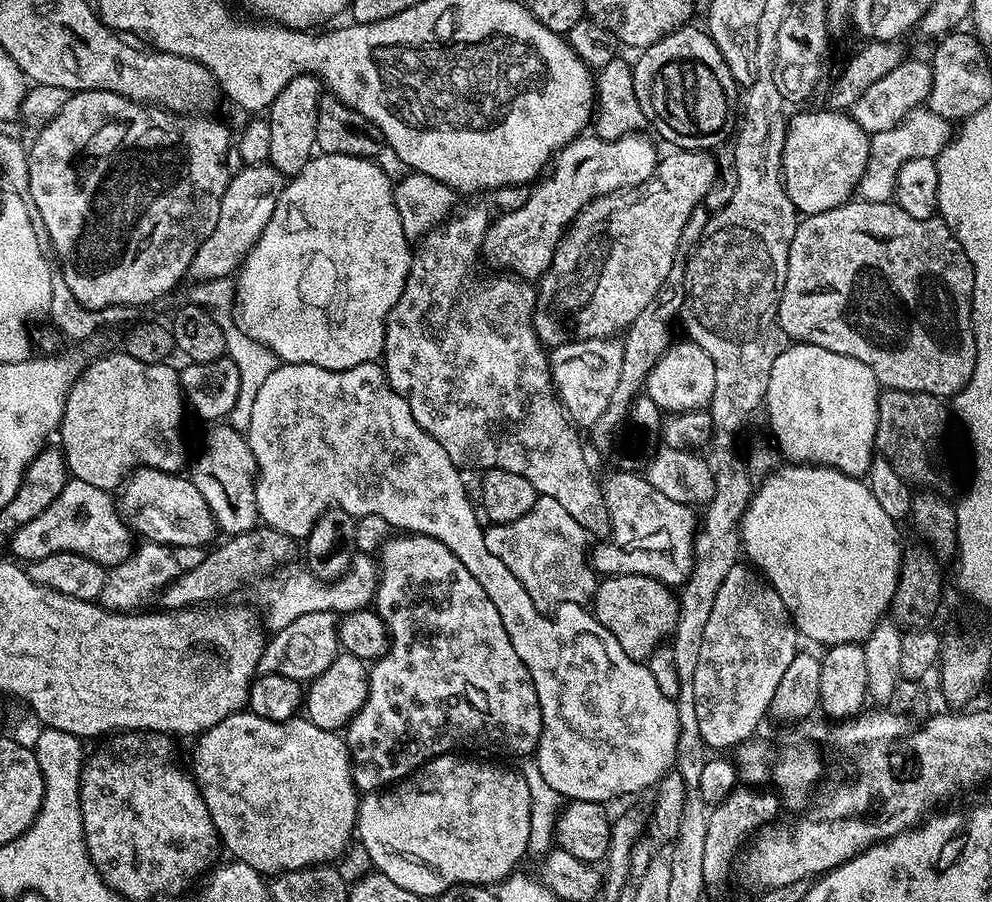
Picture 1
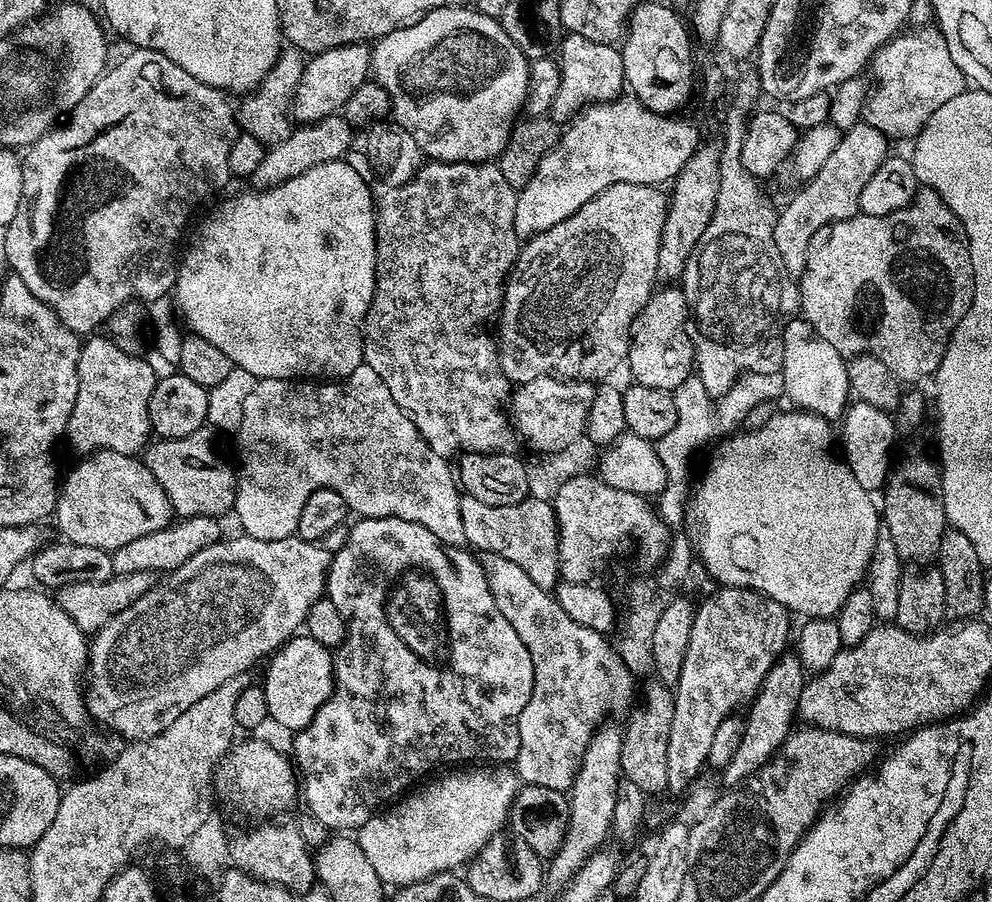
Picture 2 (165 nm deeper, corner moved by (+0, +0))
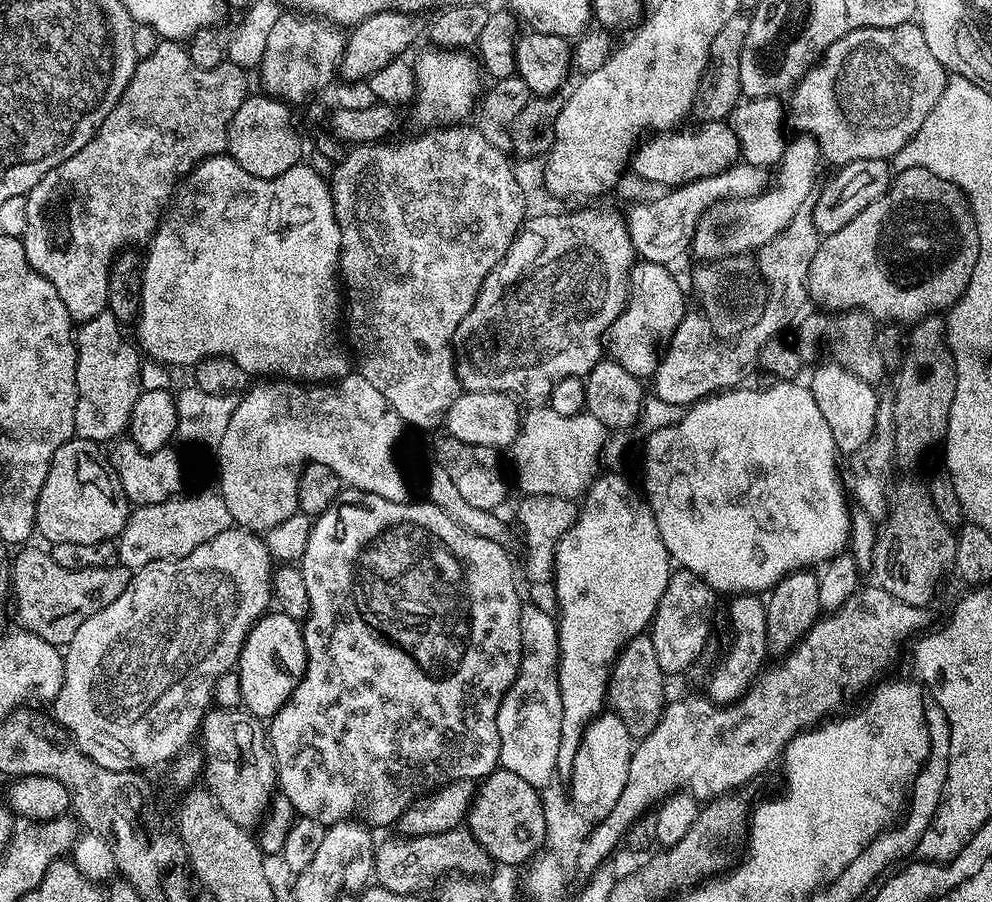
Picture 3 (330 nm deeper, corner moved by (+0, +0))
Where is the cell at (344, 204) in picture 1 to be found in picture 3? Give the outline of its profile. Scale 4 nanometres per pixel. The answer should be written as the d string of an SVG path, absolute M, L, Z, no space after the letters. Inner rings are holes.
M221 154L221 155L218 155L218 156L212 156L212 157L211 157L211 158L210 158L210 159L208 159L208 160L203 160L203 162L201 162L201 164L197 164L197 165L196 165L196 167L195 167L195 168L193 168L193 169L192 169L192 171L191 171L191 172L189 172L189 173L188 173L188 175L187 175L187 176L185 176L185 177L184 177L184 179L183 179L183 181L182 181L182 183L181 183L181 184L180 184L180 185L179 185L179 187L177 187L177 189L176 189L176 191L175 191L175 193L174 193L174 195L173 195L173 197L172 197L172 199L171 199L171 201L170 201L170 203L169 203L169 205L168 205L168 207L167 207L167 209L166 209L166 211L165 211L165 212L164 212L164 213L163 213L163 216L162 216L162 219L161 219L161 222L160 222L160 224L159 224L159 225L157 225L157 227L156 227L156 230L155 230L155 232L153 232L153 234L152 234L152 239L151 239L151 240L149 240L149 241L148 241L148 243L147 243L147 245L146 245L146 251L148 251L148 253L146 253L146 254L145 254L145 253L143 253L143 256L142 256L142 271L141 271L141 274L140 274L140 277L141 277L141 278L142 278L142 298L141 298L141 299L140 299L140 314L139 314L139 316L137 316L137 317L136 317L136 319L135 319L135 321L134 321L134 327L136 327L136 336L137 336L137 338L136 338L136 337L135 337L135 339L136 339L136 340L137 340L137 341L138 341L138 348L139 348L139 351L140 351L140 352L141 352L141 353L143 353L143 355L144 355L144 356L145 356L145 357L147 357L147 359L148 359L148 356L149 356L149 358L150 358L150 359L152 359L152 360L157 360L157 362L158 362L158 363L160 363L160 364L189 364L189 366L195 366L195 365L197 365L197 364L199 364L199 363L200 363L200 361L202 361L202 360L208 360L208 359L210 359L210 357L211 357L211 356L228 356L228 357L229 357L229 359L231 359L231 360L233 360L233 362L235 362L235 363L236 363L236 364L237 364L237 365L238 365L238 366L242 366L242 370L246 370L246 371L247 371L247 372L248 372L248 373L249 373L249 374L251 374L251 375L252 375L252 376L253 376L253 377L256 377L256 378L279 378L279 379L282 379L282 380L291 380L291 381L293 381L293 382L299 382L299 383L301 383L301 384L303 384L303 385L305 385L305 386L320 386L320 385L323 385L323 384L324 384L324 383L325 383L325 382L339 382L339 381L341 381L341 380L343 380L343 379L344 379L344 377L345 377L345 376L347 376L347 375L349 375L349 372L350 372L350 356L349 356L349 353L348 353L348 352L347 352L347 351L346 351L346 348L345 348L345 345L344 345L344 344L343 344L343 343L342 343L342 340L341 340L341 344L342 344L342 345L340 345L340 340L339 340L339 338L338 338L338 337L336 337L336 332L335 332L335 328L336 328L336 323L338 323L338 322L339 322L339 320L340 320L340 323L341 323L341 320L342 320L342 281L341 281L341 279L340 279L340 277L339 277L339 275L338 275L338 269L339 269L339 266L340 266L340 227L339 227L339 226L338 226L338 222L337 222L337 221L336 221L336 215L335 215L335 214L334 214L334 202L333 202L333 201L332 201L332 190L331 190L331 187L330 187L330 184L329 184L329 181L328 181L328 180L327 180L327 179L325 179L325 177L324 177L324 180L323 180L323 178L322 178L322 177L320 177L320 176L319 176L319 174L318 174L318 173L316 173L316 172L315 172L315 170L314 170L314 169L312 169L312 168L307 168L307 166L306 166L306 165L305 165L305 164L306 164L306 163L304 163L304 162L299 162L299 163L298 163L298 164L296 164L296 165L295 165L295 166L294 166L294 167L293 167L293 168L292 168L292 169L288 169L288 170L286 170L286 172L285 172L285 173L282 173L282 175L281 175L281 176L280 176L280 177L272 177L272 178L270 178L270 179L269 179L269 180L267 180L267 179L266 179L266 178L258 178L258 177L255 177L255 176L254 176L254 175L253 175L253 174L248 174L248 173L247 173L247 172L246 172L246 170L244 170L244 169L242 169L242 168L241 168L241 166L238 166L238 162L236 162L236 161L234 161L234 160L232 160L232 159L231 159L231 157L230 157L230 156L229 156L229 155L227 155L227 154Z

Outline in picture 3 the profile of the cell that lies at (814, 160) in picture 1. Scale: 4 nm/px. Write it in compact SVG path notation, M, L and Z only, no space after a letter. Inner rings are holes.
M706 120L695 126L697 128L680 126L675 130L649 135L633 152L631 171L636 171L644 180L661 184L661 189L671 190L692 180L717 176L741 159L739 140L728 122Z

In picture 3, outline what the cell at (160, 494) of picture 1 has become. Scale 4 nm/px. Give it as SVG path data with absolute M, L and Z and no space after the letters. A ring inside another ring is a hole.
M73 438L54 450L54 458L50 470L46 474L46 482L42 482L42 494L38 494L36 507L36 532L48 539L49 545L58 542L102 542L116 540L126 526L130 515L130 505L122 490L122 482L118 474L107 463L100 461L100 452L95 443Z

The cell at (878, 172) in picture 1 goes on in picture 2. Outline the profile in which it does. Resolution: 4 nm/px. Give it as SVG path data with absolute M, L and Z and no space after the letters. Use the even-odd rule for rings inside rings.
M859 122L841 135L838 146L830 153L830 158L822 162L822 170L814 174L812 180L803 185L801 192L792 196L792 201L785 208L779 209L774 226L774 246L778 246L778 254L782 258L782 266L788 273L798 278L806 266L806 254L810 246L810 238L822 226L832 224L835 220L845 220L860 212L862 189L866 182L874 178L874 172L882 166L890 155L889 137L883 136L874 126Z

